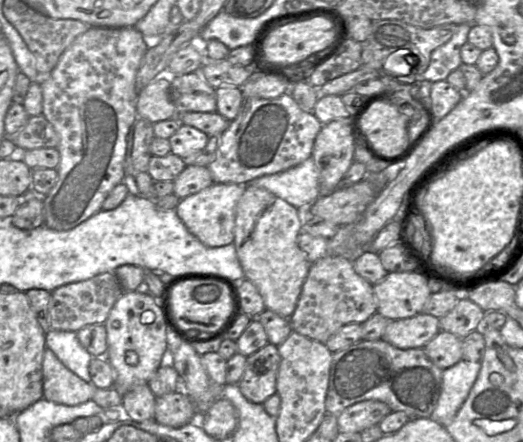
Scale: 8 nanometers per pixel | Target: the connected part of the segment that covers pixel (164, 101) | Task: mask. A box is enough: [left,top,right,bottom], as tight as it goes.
[136,76,177,123]

